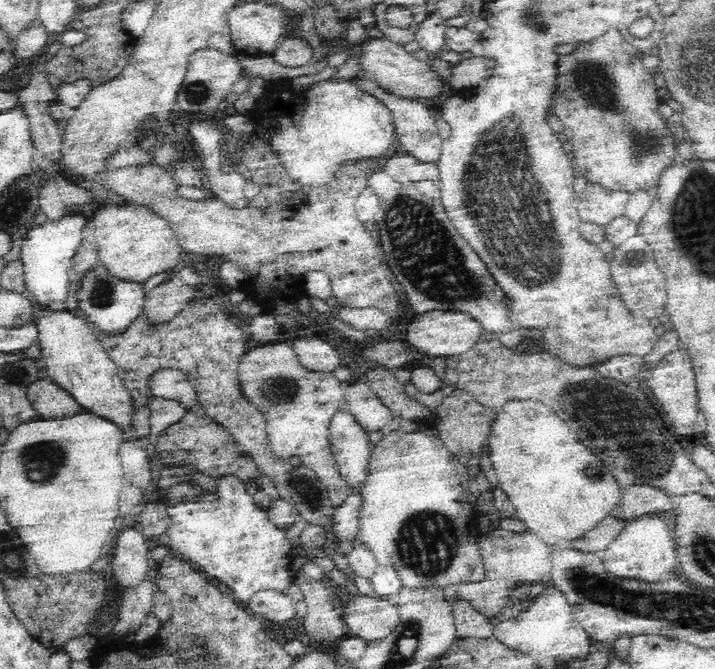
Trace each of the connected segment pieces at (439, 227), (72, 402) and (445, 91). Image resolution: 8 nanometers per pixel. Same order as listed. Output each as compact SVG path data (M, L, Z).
M410 153L394 156L382 162L380 170L370 170L374 176L366 176L366 186L373 188L379 198L379 209L373 222L377 224L382 238L384 256L388 266L396 274L398 282L404 286L408 302L412 308L422 314L431 310L462 310L468 311L472 317L480 321L486 332L508 332L515 328L505 317L503 294L496 290L494 282L489 277L486 266L457 231L454 221L448 216L448 209L442 204L441 180L438 161L417 159Z
M50 377L28 384L27 397L44 419L64 418L84 410L68 390Z
M374 39L364 44L360 63L365 72L371 74L372 80L404 97L440 98L440 96L449 96L453 92L453 88L442 81L442 77L432 68L429 61L418 58L416 54L410 54L406 46L395 44L390 39Z

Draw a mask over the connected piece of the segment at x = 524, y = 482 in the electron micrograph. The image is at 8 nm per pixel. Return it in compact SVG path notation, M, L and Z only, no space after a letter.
M516 399L505 402L492 421L487 444L499 481L498 488L508 497L516 511L516 518L534 537L553 548L566 541L582 538L588 530L610 517L608 514L618 506L623 496L624 491L616 477L610 474L610 470L594 456L590 448L574 438L572 428L558 418L547 404Z

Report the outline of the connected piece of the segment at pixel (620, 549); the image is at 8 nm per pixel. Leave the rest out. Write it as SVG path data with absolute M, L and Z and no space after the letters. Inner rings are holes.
M656 512L642 514L624 523L616 538L609 542L600 555L606 572L644 582L664 582L676 574L678 567L676 538L670 534L668 524Z

